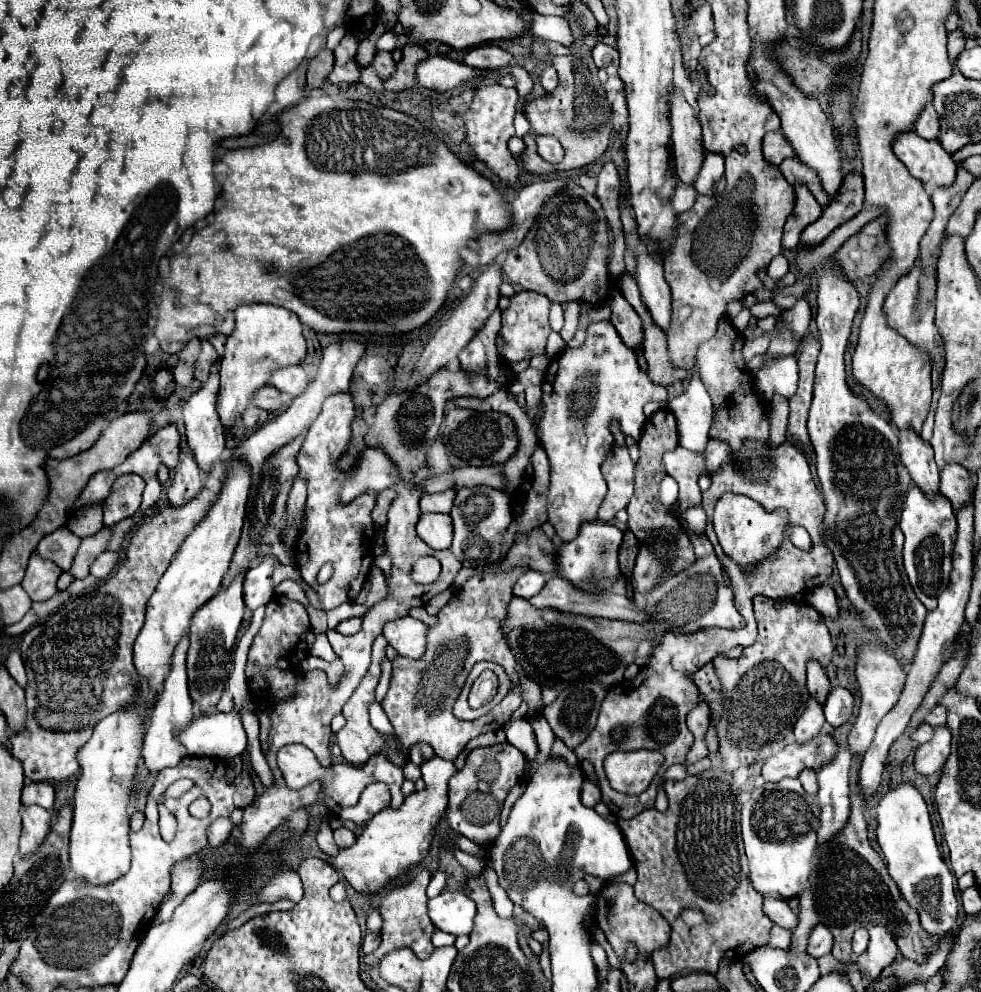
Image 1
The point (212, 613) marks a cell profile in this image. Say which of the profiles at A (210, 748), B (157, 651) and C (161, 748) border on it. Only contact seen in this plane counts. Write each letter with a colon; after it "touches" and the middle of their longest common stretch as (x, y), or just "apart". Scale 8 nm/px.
A: touches (206, 711)
B: touches (199, 607)
C: touches (187, 673)

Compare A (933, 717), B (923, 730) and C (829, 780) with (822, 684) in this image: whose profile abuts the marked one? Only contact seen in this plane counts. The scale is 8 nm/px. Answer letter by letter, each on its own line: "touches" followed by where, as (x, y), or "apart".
A: apart
B: apart
C: apart

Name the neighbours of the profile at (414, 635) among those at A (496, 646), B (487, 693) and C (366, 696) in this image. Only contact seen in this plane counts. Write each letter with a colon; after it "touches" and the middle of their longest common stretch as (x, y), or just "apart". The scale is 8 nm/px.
A: touches (424, 648)
B: apart
C: touches (385, 639)

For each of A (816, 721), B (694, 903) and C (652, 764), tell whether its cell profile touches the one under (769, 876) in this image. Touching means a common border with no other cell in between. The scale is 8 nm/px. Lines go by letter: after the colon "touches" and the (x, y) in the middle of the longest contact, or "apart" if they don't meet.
A: apart
B: touches (748, 868)
C: apart

